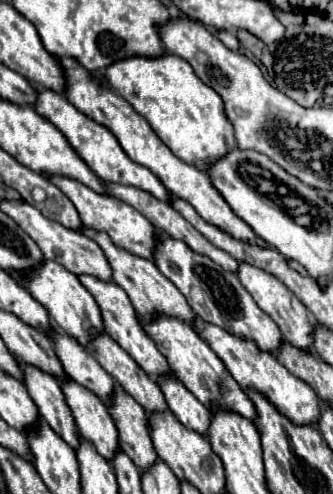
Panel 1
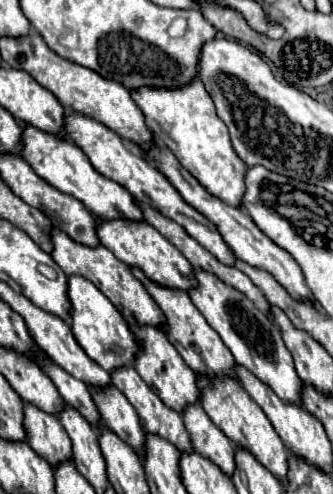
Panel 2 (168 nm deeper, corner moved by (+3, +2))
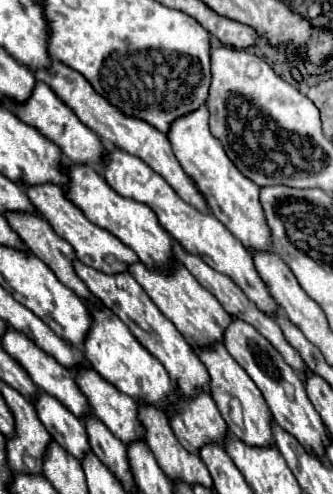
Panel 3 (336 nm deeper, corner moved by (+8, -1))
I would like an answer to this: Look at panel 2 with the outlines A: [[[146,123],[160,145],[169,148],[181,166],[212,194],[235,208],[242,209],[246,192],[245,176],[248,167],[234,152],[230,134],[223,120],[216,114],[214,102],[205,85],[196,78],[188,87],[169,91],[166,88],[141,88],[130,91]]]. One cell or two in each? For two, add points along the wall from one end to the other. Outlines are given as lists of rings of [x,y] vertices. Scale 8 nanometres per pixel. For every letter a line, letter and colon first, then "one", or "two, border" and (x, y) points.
A: one

